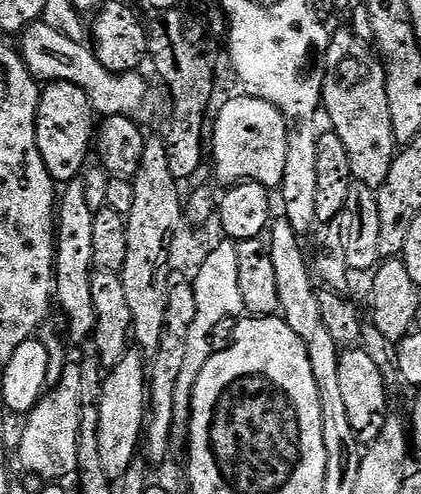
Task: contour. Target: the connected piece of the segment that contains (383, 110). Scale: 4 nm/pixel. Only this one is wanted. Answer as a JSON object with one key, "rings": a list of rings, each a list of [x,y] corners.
{"rings":[[[345,27],[338,33],[334,32],[329,38],[329,47],[323,54],[323,113],[329,116],[332,132],[343,139],[343,147],[347,147],[347,155],[351,155],[351,171],[354,182],[368,185],[376,191],[381,184],[391,175],[393,159],[399,152],[399,142],[393,134],[391,123],[391,107],[387,99],[387,87],[385,86],[385,66],[381,64],[380,56],[375,52],[374,46],[368,40],[354,33],[352,28]]]}

